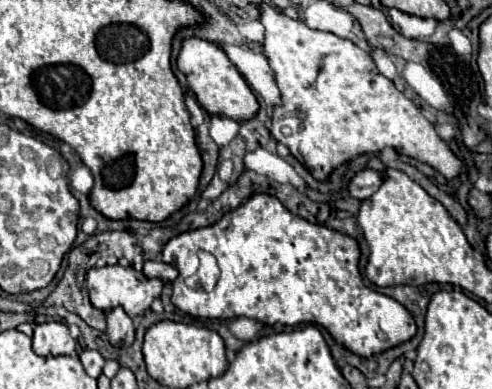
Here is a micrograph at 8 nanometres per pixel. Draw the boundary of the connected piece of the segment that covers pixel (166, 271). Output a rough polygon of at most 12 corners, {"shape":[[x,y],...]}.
{"shape":[[157,260],[146,261],[143,273],[164,283],[178,276],[174,265]]}

